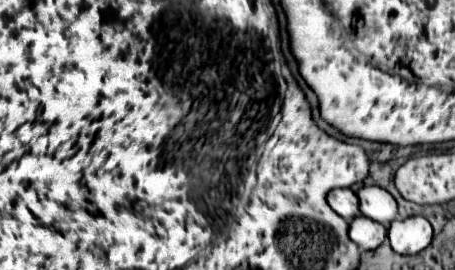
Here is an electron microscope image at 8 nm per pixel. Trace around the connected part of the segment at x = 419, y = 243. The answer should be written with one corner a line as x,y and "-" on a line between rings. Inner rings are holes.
409,216
405,220
391,222
387,232
391,248
397,254
417,254
431,244
433,228
423,216

